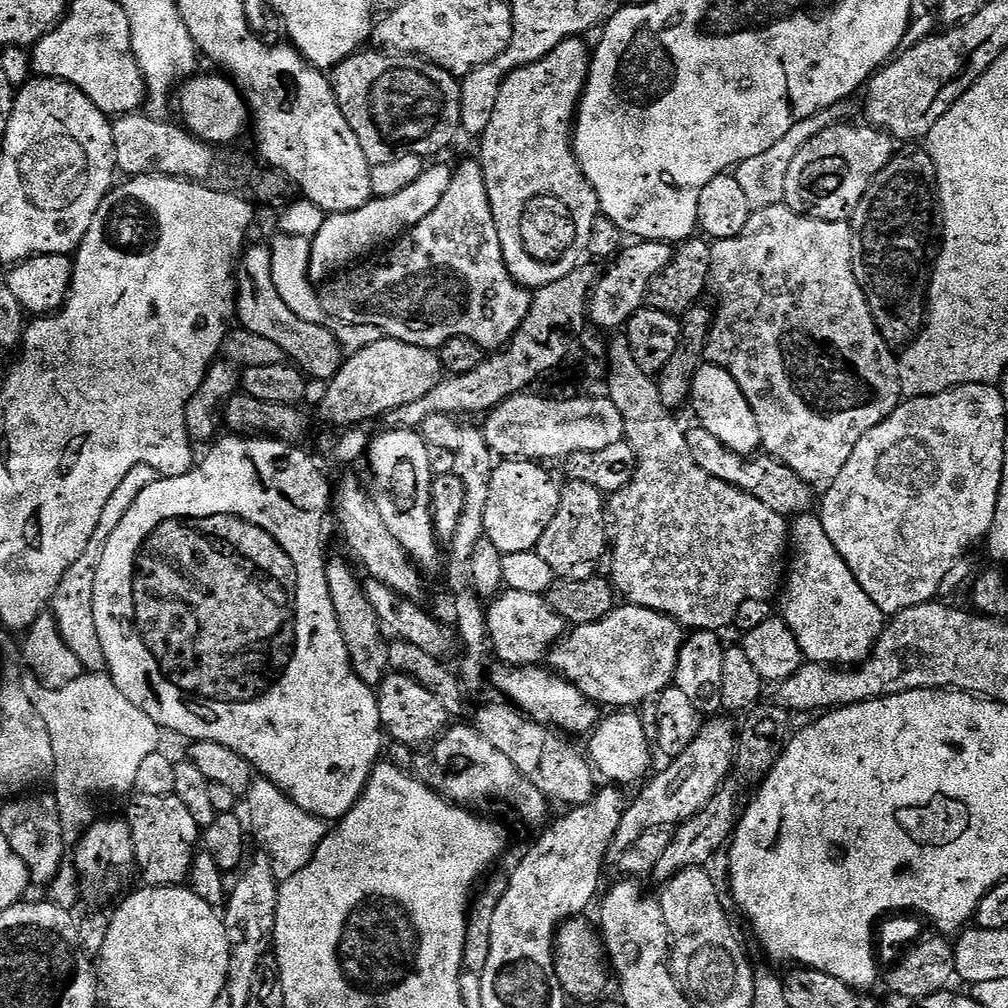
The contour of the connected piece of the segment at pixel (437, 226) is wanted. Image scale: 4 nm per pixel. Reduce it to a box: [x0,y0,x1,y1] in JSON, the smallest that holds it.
[319,159,522,350]

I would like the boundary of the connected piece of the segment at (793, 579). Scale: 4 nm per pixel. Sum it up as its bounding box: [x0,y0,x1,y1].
[780,512,886,666]

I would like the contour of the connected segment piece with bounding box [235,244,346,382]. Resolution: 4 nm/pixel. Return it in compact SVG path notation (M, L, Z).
M249 245L237 263L236 290L237 307L236 318L239 325L256 335L260 335L267 343L272 343L284 350L290 359L307 377L328 382L341 369L346 359L335 331L323 324L312 324L297 320L292 310L280 298L274 286L271 274L271 254L267 245Z

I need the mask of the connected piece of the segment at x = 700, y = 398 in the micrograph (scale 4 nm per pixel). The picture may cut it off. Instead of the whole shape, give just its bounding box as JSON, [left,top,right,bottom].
[690,362,762,455]

